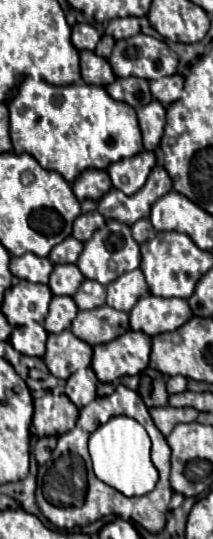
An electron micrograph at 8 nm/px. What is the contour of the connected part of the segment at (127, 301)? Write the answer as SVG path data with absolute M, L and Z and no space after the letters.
M141 270L125 272L105 288L107 288L107 304L121 312L129 312L139 298L149 294L149 288L145 286L145 276L141 274Z

